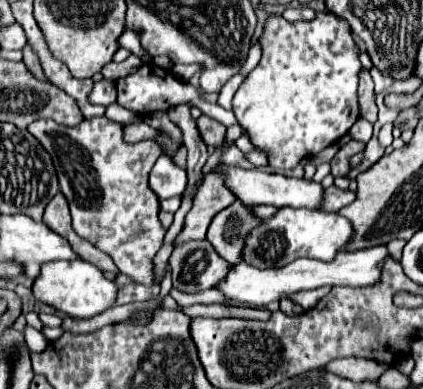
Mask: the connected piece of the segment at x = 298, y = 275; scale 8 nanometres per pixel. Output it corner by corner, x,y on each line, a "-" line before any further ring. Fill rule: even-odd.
374,246
364,248
356,252
338,252
338,258
330,262
322,260
310,260
310,258
298,258
296,262
284,266
282,270
258,270
254,266
248,266
244,262
232,266
228,278
218,286
228,298
232,298
234,304
248,304
252,308
262,308
274,300
280,300
288,294
300,292
300,290
312,290
320,286
374,286
380,282
384,260
390,256
386,246

